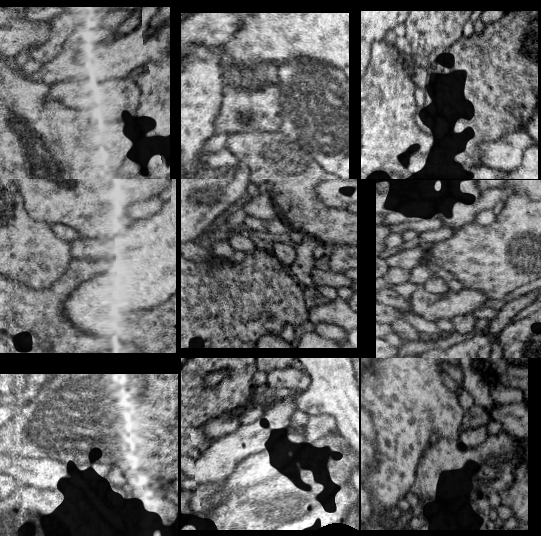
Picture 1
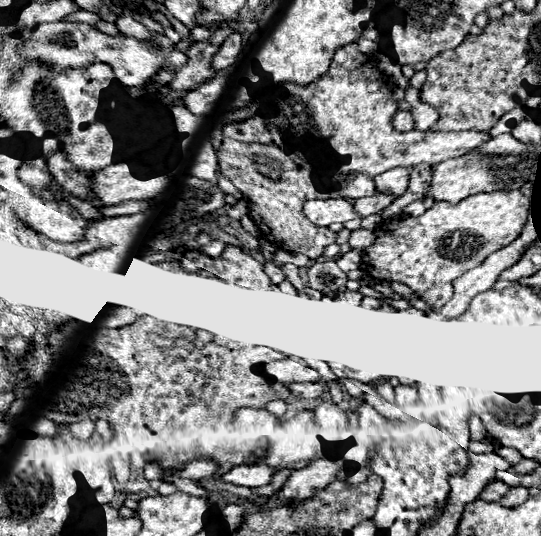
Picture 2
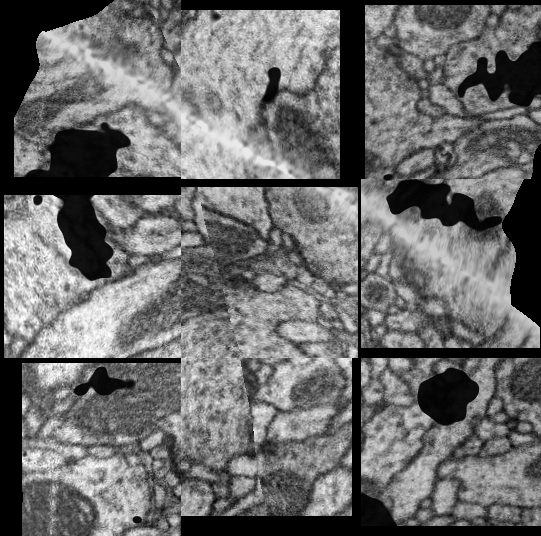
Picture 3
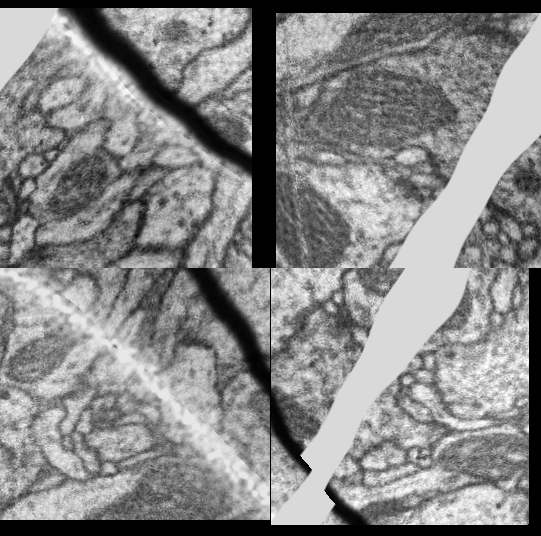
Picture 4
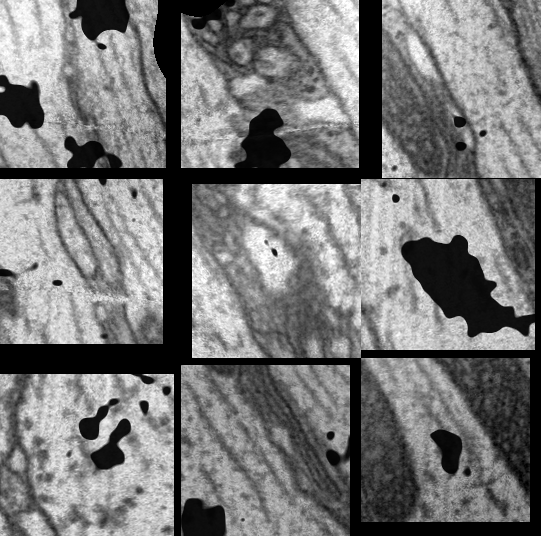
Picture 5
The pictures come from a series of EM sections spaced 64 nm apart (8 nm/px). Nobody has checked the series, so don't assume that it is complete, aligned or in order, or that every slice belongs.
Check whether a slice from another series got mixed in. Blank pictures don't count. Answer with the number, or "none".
5

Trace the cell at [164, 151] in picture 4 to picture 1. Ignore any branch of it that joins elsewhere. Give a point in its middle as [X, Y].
[380, 350]

